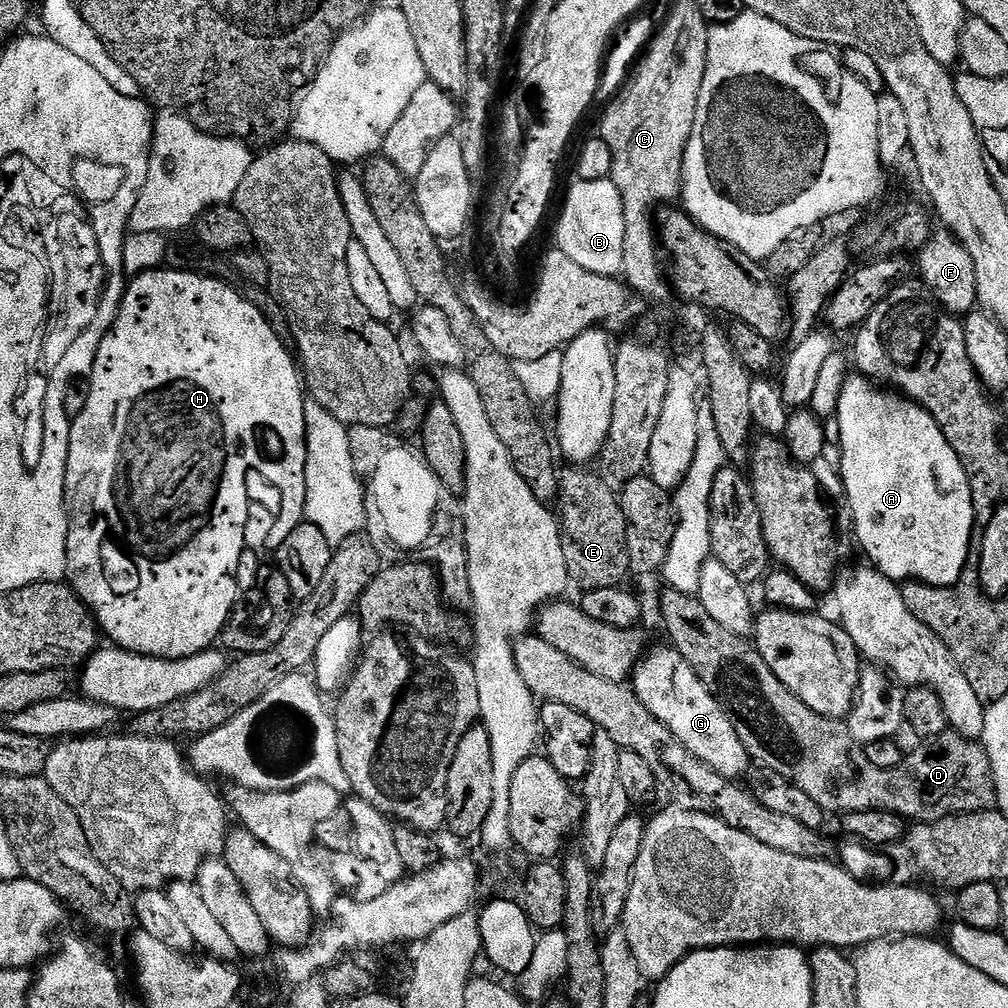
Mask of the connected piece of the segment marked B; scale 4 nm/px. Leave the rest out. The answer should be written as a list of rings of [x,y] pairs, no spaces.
[[[611,179],[598,182],[575,181],[576,185],[564,200],[564,213],[556,228],[559,251],[565,252],[578,266],[599,276],[619,277],[623,273],[622,242],[626,242],[626,214],[622,206],[622,194]]]

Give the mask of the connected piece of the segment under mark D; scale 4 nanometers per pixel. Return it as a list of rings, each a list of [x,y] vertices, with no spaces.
[[[665,589],[660,600],[660,612],[670,638],[671,647],[690,662],[694,674],[714,694],[714,698],[726,710],[742,746],[746,746],[749,757],[756,760],[767,771],[776,772],[786,778],[798,790],[802,790],[825,813],[840,812],[889,812],[904,817],[908,822],[931,822],[947,816],[960,816],[964,812],[986,811],[996,802],[996,783],[992,777],[992,763],[983,743],[967,740],[957,732],[946,731],[941,736],[933,736],[921,748],[909,751],[904,761],[894,770],[878,770],[866,759],[863,747],[857,745],[844,720],[826,718],[810,706],[806,706],[791,690],[782,686],[766,666],[759,652],[745,637],[730,634],[723,629],[702,606],[699,597],[684,594],[673,589]]]

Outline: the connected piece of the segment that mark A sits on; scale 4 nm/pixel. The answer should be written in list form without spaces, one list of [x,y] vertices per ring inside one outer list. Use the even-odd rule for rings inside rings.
[[[859,374],[849,375],[848,381],[842,386],[842,398],[838,398],[838,410],[834,417],[834,423],[840,427],[840,476],[844,479],[844,492],[848,495],[848,504],[852,507],[852,520],[856,523],[856,532],[854,531],[855,539],[864,547],[864,552],[869,556],[871,563],[874,565],[876,571],[883,574],[887,580],[894,580],[897,582],[919,582],[921,584],[928,585],[929,588],[951,588],[955,586],[964,575],[964,567],[967,564],[968,554],[974,544],[974,536],[972,540],[972,527],[976,524],[976,507],[978,507],[977,501],[974,499],[974,493],[970,482],[968,481],[968,475],[966,470],[962,466],[962,462],[958,458],[958,454],[954,454],[954,450],[950,446],[950,442],[946,442],[946,434],[942,434],[942,430],[938,426],[938,422],[934,422],[934,418],[929,414],[924,407],[920,404],[915,404],[913,400],[909,400],[892,390],[885,390],[883,387],[877,386],[873,381],[869,380],[866,376]]]

